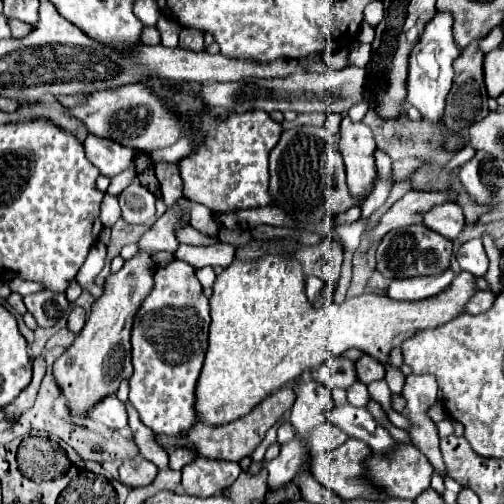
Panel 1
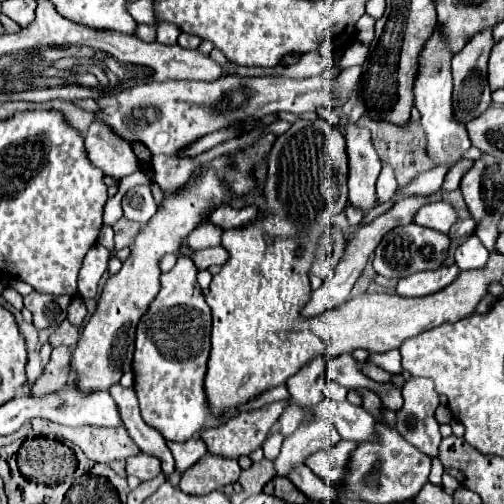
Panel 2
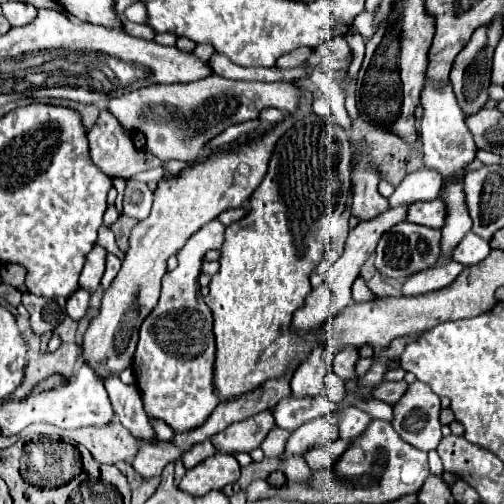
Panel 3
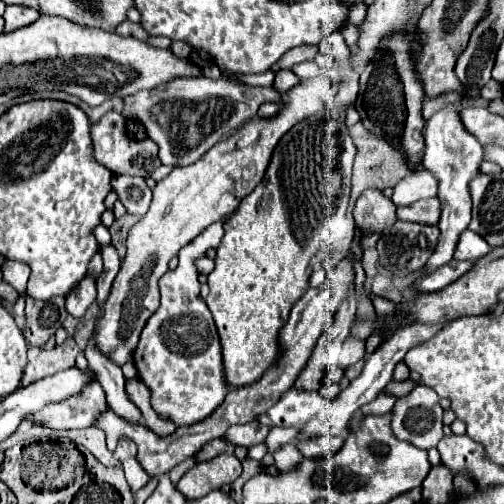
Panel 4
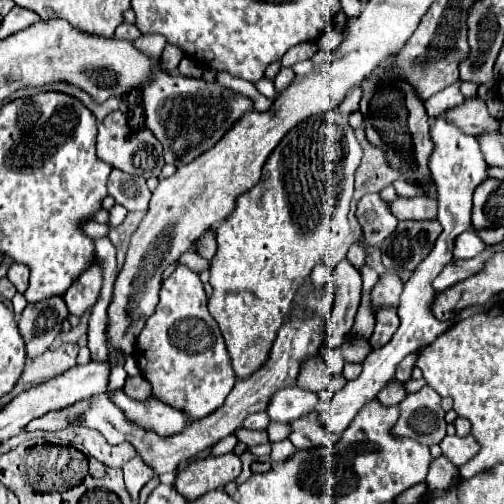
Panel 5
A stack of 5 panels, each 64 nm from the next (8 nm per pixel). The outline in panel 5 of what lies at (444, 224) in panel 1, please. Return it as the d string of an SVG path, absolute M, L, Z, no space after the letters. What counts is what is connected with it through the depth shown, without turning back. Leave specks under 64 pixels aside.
M396 198L390 202L390 212L398 220L430 220L436 216L436 198Z

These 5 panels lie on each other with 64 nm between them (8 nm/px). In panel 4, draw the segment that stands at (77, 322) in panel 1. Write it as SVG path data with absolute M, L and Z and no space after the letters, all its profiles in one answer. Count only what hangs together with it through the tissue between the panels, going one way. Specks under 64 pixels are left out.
M92 276L82 278L82 282L78 286L74 286L70 290L70 294L66 296L66 310L70 316L74 318L82 318L86 308L96 300L96 280Z

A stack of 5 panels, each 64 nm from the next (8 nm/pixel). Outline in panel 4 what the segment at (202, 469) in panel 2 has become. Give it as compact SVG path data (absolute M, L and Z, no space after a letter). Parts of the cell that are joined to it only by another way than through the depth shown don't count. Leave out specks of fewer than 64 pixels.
M224 452L208 462L194 464L178 482L178 490L188 498L196 500L206 496L210 490L220 490L232 484L242 472L242 464L234 452Z

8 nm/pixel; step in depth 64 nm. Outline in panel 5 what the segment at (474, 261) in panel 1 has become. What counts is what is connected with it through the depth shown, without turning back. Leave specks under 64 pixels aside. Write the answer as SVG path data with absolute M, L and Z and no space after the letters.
M468 230L468 232L462 232L454 242L454 258L478 256L484 248L486 248L486 244L482 240L478 240L476 232Z

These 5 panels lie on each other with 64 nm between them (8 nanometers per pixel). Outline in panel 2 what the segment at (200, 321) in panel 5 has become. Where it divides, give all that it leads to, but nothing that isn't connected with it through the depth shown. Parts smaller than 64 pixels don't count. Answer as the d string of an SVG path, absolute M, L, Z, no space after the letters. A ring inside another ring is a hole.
M206 222L206 224L202 224L200 228L196 228L196 232L192 232L192 234L186 238L186 246L188 246L192 252L220 246L222 232L224 232L224 230L222 230L220 226L212 224L212 222ZM178 254L176 266L160 276L160 294L156 296L154 304L150 304L148 312L142 316L138 330L136 330L136 352L134 352L134 364L132 372L134 376L134 390L138 394L140 412L142 418L154 426L166 440L174 442L186 442L196 432L200 432L206 424L206 416L210 414L208 396L204 390L204 378L208 370L208 358L210 358L210 328L212 328L212 316L210 308L202 296L202 290L196 280L198 268L194 260L186 254Z

